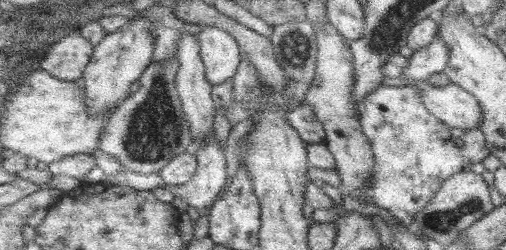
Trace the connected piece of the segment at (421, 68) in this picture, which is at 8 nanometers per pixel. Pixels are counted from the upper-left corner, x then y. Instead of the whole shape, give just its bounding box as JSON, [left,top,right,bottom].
[398,35,448,81]

